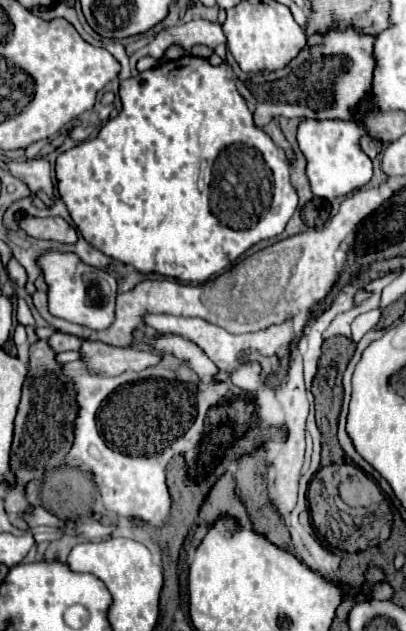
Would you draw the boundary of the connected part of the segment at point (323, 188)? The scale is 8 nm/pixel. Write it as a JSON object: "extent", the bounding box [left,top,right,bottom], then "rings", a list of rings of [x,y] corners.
{"extent":[298,118,372,200],"rings":[[[362,118],[350,120],[302,120],[298,126],[298,146],[306,158],[306,176],[310,180],[316,198],[334,200],[344,198],[354,190],[366,186],[372,178],[372,160],[362,152],[360,138],[366,136],[366,124]]]}

